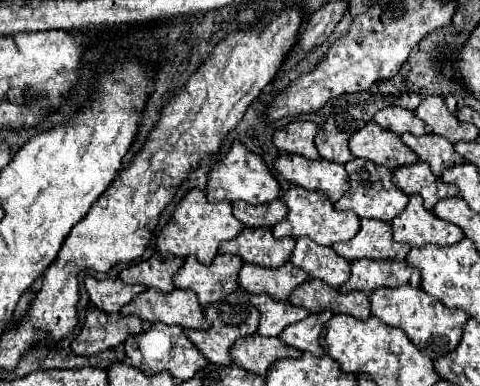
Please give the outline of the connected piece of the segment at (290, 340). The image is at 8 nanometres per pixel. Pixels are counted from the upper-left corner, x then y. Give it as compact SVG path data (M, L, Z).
M322 311L322 313L316 313L316 315L312 313L304 321L288 325L278 337L286 345L290 345L290 347L294 347L298 351L308 351L308 353L320 357L320 355L324 355L324 349L320 345L320 333L324 329L324 323L330 317L332 317L330 311Z

